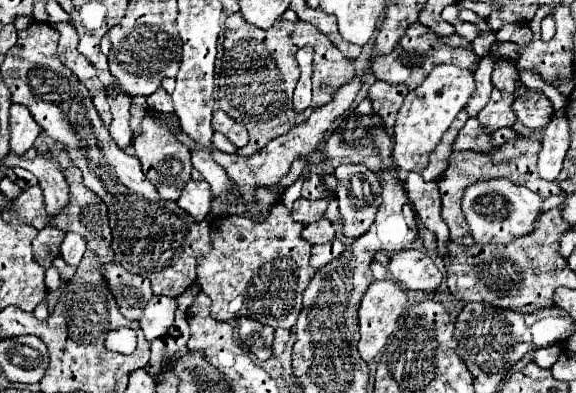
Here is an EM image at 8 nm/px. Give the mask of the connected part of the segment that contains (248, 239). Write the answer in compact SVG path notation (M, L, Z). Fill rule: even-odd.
M277 203L272 208L270 217L264 223L254 223L252 219L238 215L216 217L210 221L212 251L200 257L198 283L202 291L208 293L212 299L212 317L216 321L248 317L274 329L292 329L296 325L298 313L302 309L302 293L314 275L314 267L310 265L312 245L300 237L302 229L302 223L296 223L282 203Z

